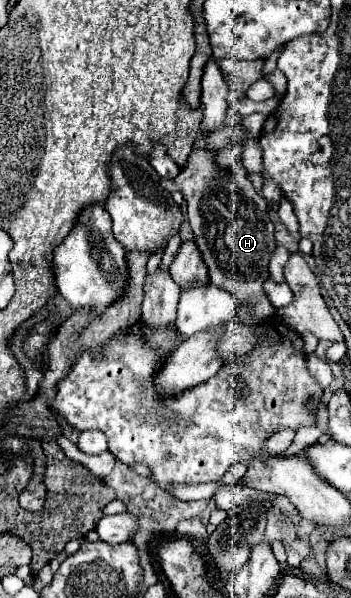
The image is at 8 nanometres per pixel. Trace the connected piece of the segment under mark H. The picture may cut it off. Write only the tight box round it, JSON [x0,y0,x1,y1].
[174,149,276,323]

